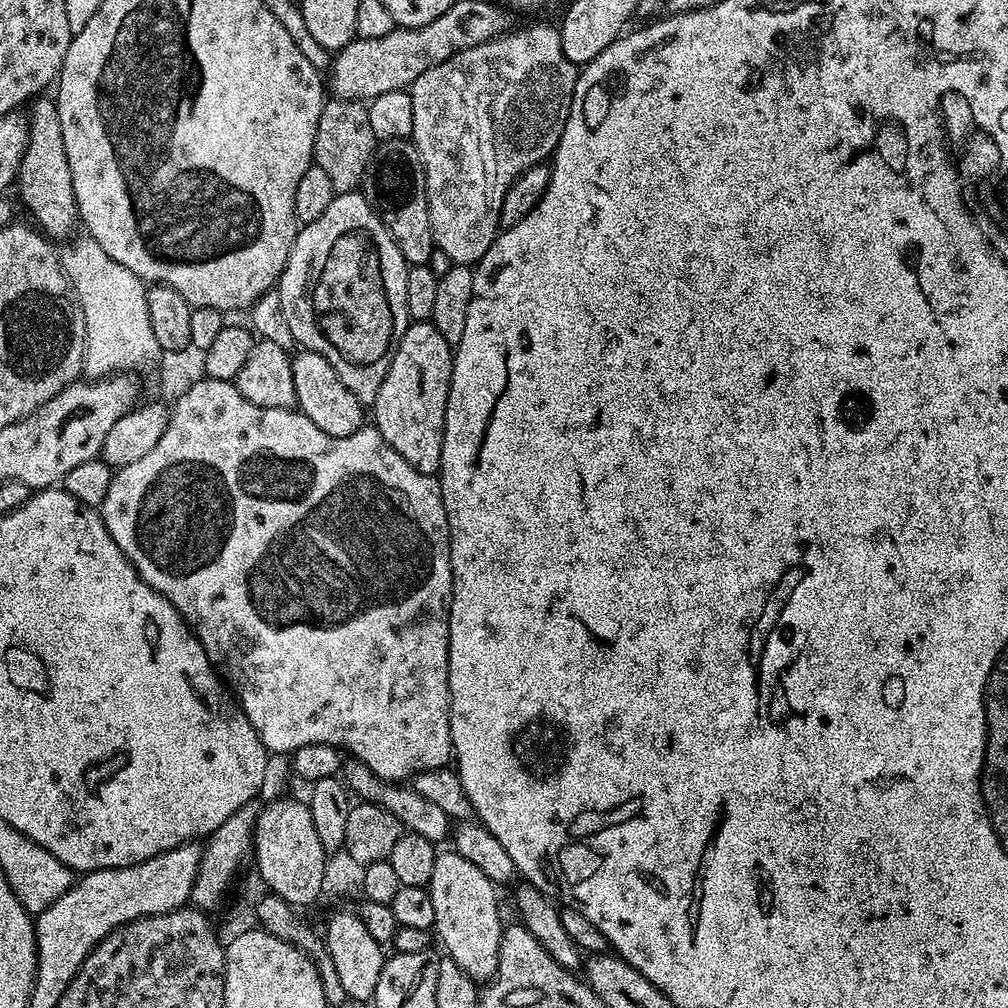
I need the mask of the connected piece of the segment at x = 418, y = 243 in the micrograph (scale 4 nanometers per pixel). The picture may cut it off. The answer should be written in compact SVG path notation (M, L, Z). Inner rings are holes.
M411 139L385 140L377 143L376 153L370 158L362 185L364 197L394 238L402 258L410 266L427 264L434 251L430 210L428 209L428 191L422 158Z

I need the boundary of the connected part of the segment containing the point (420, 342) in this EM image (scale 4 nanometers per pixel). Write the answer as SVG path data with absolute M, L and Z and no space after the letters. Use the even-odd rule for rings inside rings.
M427 320L409 323L402 342L398 342L392 356L390 370L384 376L376 399L370 405L370 416L374 427L386 438L386 442L414 470L427 476L436 476L442 462L442 438L446 402L452 381L453 345L438 334L438 330Z

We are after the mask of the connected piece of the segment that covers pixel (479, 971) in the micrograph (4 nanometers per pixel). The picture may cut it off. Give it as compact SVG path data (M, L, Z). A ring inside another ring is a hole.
M454 850L447 851L441 851L437 855L434 874L430 874L430 882L426 886L430 898L434 898L434 932L448 951L445 952L447 959L458 962L458 966L462 966L462 970L466 970L472 980L487 982L496 974L500 949L502 923L500 924L500 904L496 901L498 888L490 878L486 878L486 874L482 874L482 870L478 870L478 866L466 862L466 858L462 858Z

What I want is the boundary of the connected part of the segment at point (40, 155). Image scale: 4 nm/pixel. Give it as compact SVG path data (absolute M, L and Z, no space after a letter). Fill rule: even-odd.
M52 98L44 99L33 99L30 104L32 112L28 126L28 145L20 163L18 189L25 206L37 220L35 223L39 231L53 241L63 241L78 228L74 182L70 178L70 162L66 162L66 146L62 142L62 122L58 122L56 101Z

